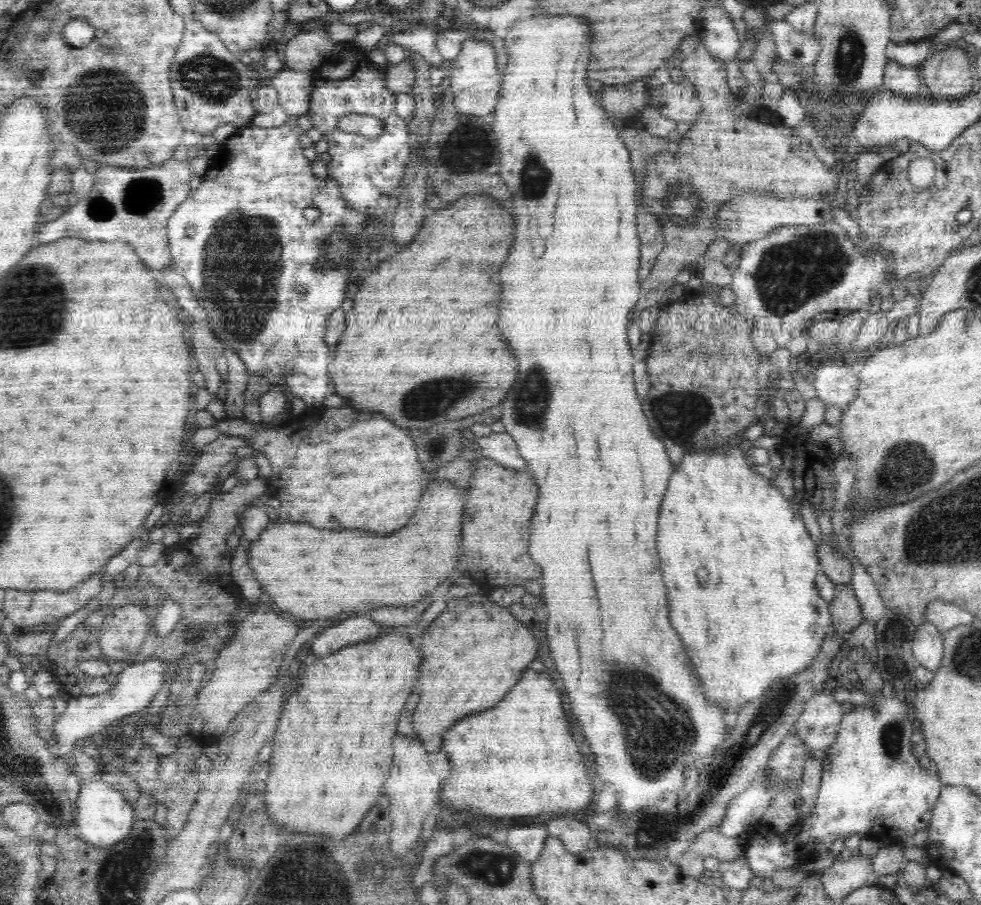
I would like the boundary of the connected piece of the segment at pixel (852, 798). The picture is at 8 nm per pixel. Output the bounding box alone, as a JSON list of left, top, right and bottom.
[739,692,942,884]

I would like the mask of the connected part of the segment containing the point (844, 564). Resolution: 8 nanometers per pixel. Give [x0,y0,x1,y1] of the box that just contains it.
[817,537,853,588]

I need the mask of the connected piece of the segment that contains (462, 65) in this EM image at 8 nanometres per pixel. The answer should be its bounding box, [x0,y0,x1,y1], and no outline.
[449,39,503,119]

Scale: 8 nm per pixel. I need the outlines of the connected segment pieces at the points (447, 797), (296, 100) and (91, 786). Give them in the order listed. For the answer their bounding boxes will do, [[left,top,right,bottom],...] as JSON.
[[440,670,592,816],[270,67,312,116],[76,777,136,848]]

